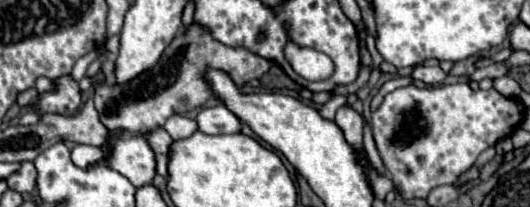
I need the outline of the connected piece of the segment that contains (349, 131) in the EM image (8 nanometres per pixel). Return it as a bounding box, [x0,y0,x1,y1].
[335,107,363,153]

